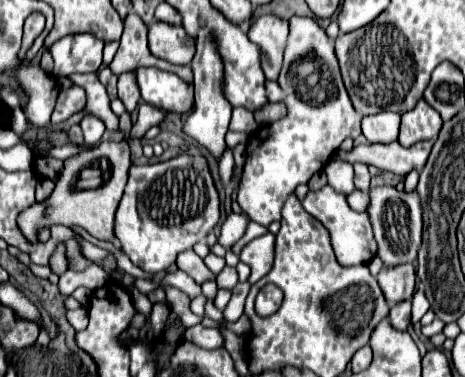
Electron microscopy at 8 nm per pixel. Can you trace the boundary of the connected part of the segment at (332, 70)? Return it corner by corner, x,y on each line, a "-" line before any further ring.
290,18
290,36
278,84
286,92
284,104
288,106
288,114
286,118
264,124
250,134
238,190
240,208
250,216
250,220
262,226
280,220
286,196
292,194
296,186
306,184
312,174
322,170
330,154
334,154
348,136
356,138
362,122
362,116
352,108
342,84
334,44
314,18

